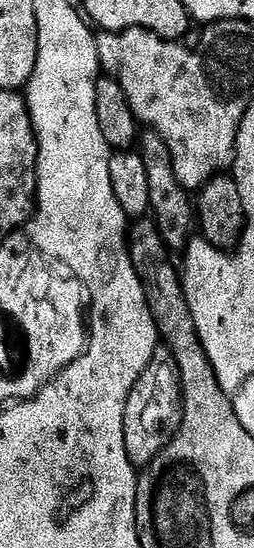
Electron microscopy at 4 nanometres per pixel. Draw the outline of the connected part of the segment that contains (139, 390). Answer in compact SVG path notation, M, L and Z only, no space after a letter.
M167 347L157 348L154 359L150 359L146 371L142 371L126 403L126 455L132 465L149 465L176 438L176 432L180 430L181 412L180 376L174 363L174 355Z

